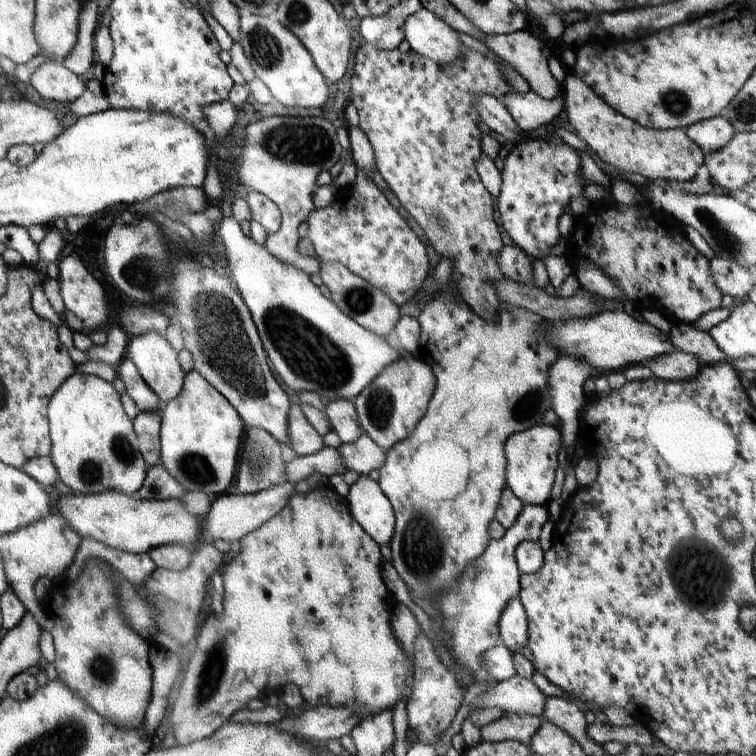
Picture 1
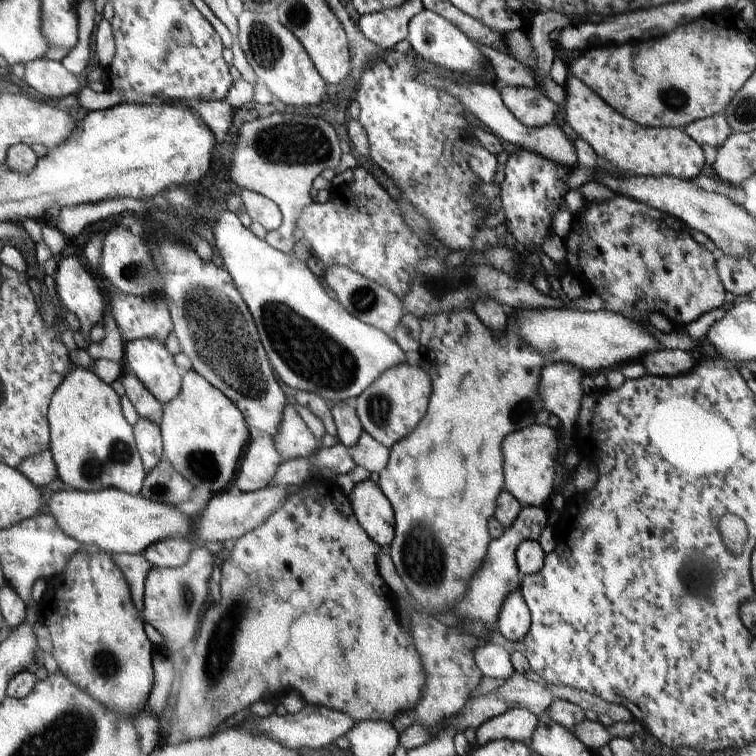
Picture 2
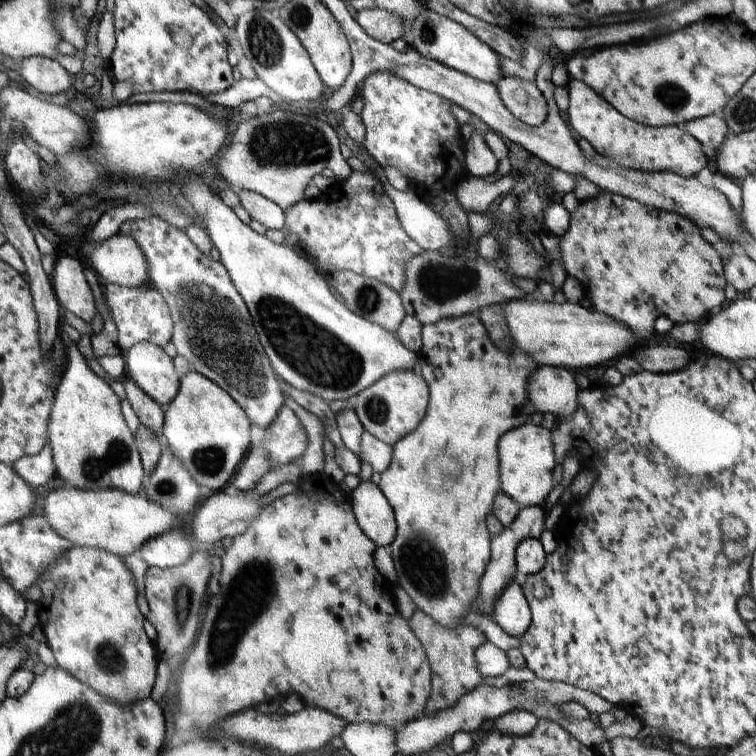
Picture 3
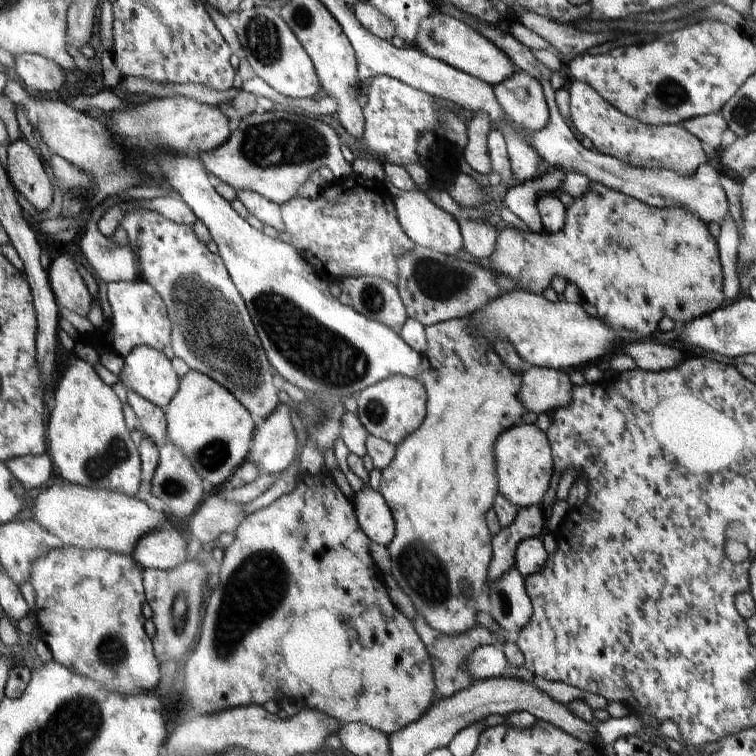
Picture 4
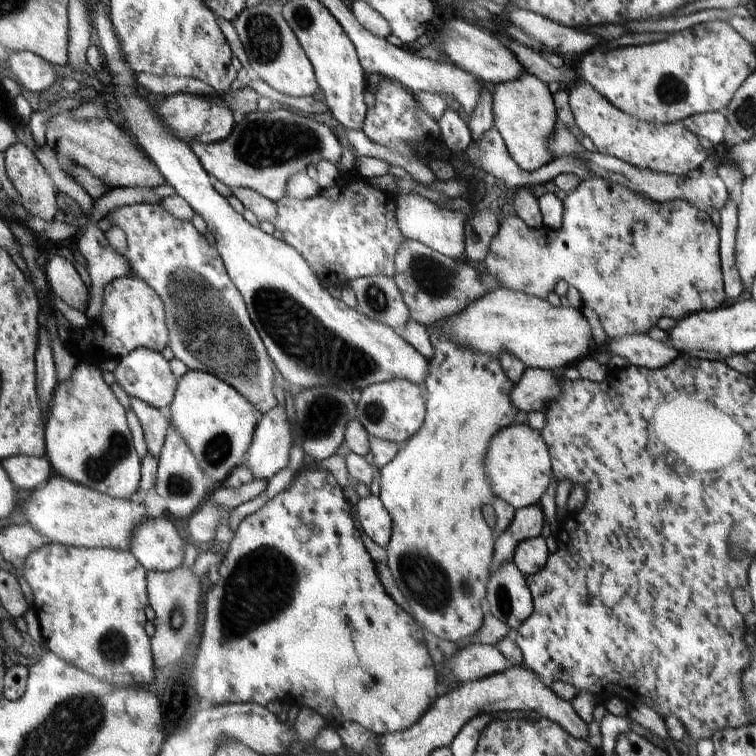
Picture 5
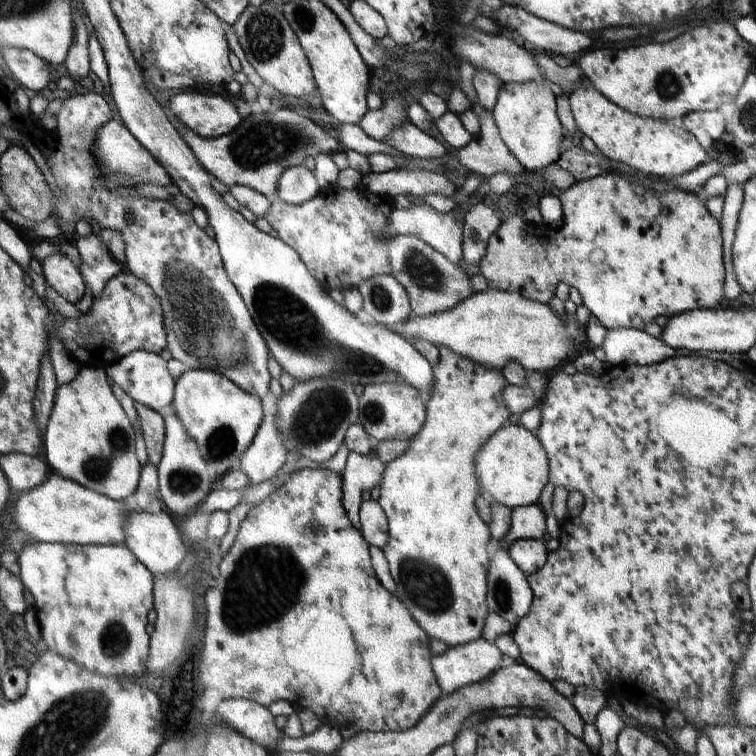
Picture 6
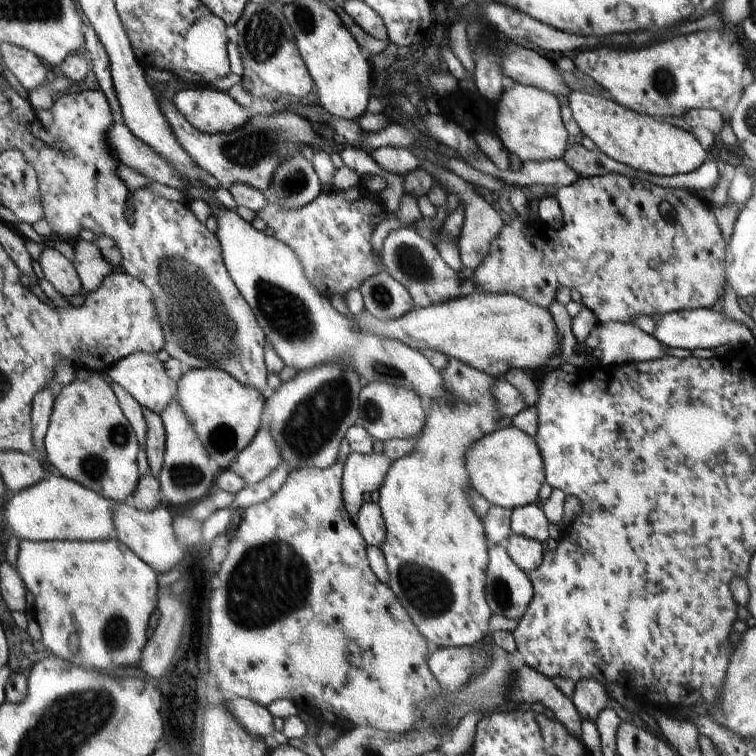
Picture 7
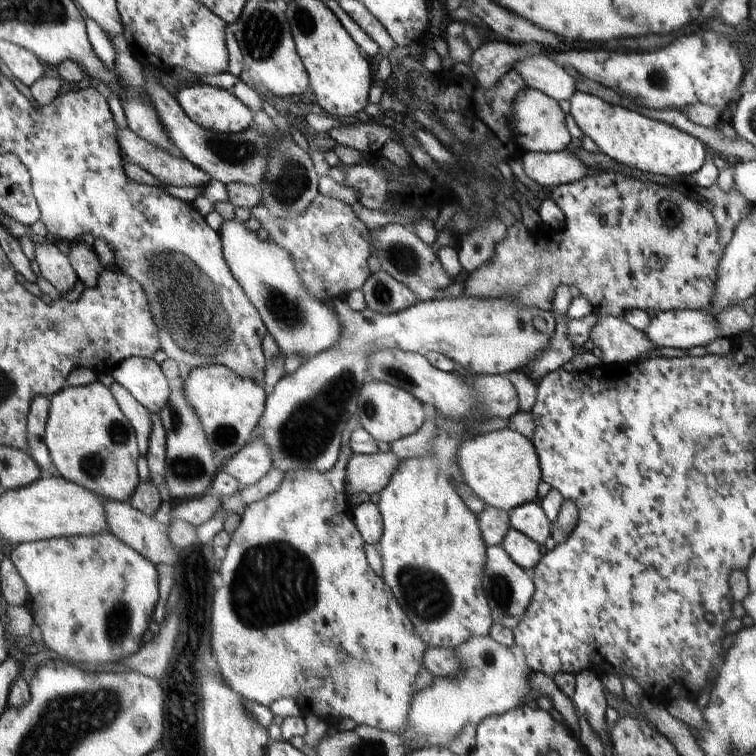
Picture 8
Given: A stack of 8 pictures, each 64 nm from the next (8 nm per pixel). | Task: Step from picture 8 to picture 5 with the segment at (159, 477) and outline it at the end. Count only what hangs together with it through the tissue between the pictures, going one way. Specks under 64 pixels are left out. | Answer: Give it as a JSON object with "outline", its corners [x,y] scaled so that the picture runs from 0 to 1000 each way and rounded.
{"outline":[[[172,525],[172,534],[188,563],[194,598],[208,608],[222,574],[224,556],[221,548],[180,525]]]}

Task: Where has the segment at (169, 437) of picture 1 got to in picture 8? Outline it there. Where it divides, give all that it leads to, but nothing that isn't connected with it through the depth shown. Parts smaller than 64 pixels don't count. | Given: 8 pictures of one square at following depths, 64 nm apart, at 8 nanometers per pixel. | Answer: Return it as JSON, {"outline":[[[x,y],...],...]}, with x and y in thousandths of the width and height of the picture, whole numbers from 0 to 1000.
{"outline":[[[294,483],[257,485],[243,503],[242,517],[287,608],[307,606],[331,585],[336,566],[347,556],[353,525],[343,508],[317,500],[310,491]]]}

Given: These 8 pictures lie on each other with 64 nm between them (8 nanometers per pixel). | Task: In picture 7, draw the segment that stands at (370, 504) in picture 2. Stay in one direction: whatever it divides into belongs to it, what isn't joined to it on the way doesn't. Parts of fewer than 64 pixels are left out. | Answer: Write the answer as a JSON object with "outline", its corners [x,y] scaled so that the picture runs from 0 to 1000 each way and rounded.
{"outline":[[[480,664],[470,690],[485,721],[503,722],[511,712],[511,694],[501,665]]]}

